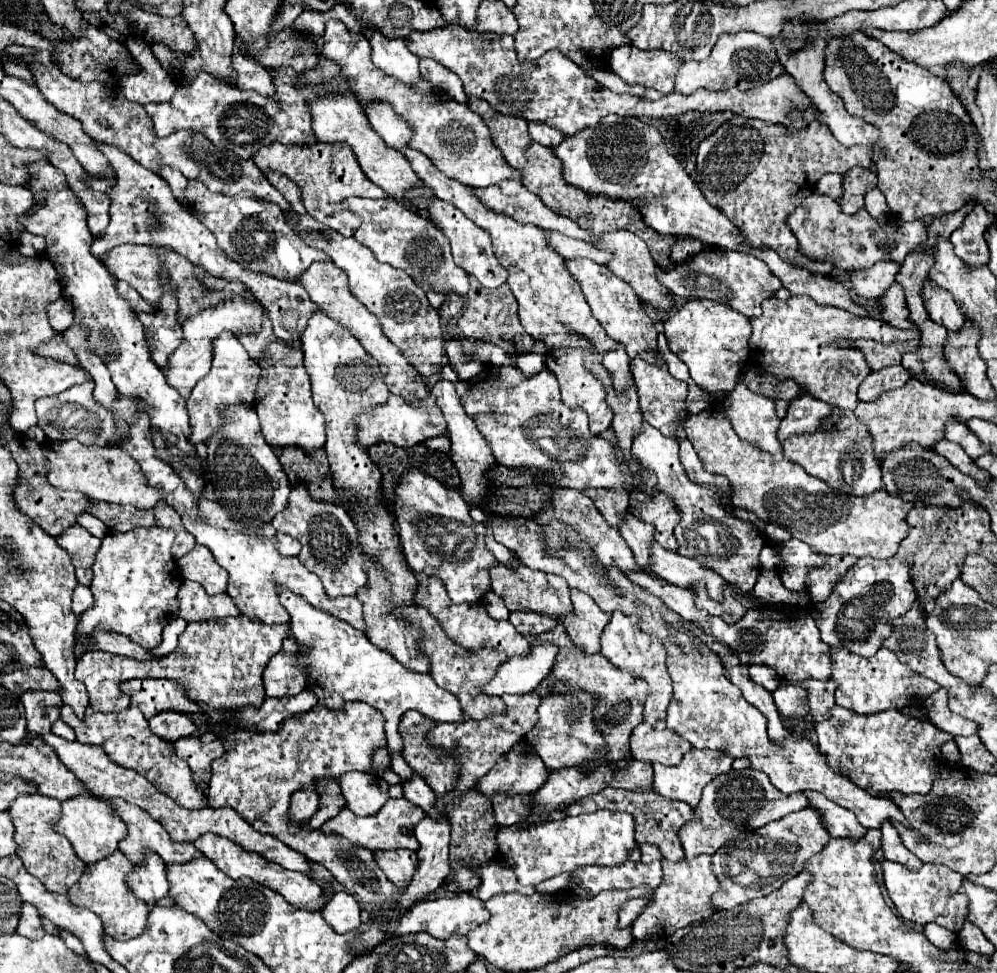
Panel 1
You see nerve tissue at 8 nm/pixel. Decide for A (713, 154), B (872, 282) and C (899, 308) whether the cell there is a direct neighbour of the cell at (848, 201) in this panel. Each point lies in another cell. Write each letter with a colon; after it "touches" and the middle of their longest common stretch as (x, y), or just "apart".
A: touches (859, 166)
B: apart
C: apart

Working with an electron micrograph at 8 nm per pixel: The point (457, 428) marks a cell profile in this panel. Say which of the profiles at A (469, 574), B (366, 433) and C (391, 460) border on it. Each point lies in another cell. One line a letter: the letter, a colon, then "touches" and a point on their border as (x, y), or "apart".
A: touches (464, 500)
B: touches (439, 410)
C: touches (457, 472)

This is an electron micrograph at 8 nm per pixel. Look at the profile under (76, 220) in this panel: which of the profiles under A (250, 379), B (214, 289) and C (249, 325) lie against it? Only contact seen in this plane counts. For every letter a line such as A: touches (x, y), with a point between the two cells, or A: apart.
A: touches (189, 424)
B: touches (107, 268)
C: touches (167, 382)

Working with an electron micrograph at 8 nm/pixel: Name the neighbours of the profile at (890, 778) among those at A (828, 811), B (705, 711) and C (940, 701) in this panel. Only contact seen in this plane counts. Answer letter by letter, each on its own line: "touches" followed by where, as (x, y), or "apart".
A: apart
B: touches (845, 773)
C: touches (938, 728)

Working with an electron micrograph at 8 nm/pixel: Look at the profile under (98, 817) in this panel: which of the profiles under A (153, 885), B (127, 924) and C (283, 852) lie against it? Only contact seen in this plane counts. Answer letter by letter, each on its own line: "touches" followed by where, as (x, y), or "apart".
A: apart
B: touches (102, 858)
C: touches (98, 796)

